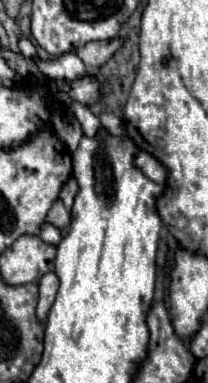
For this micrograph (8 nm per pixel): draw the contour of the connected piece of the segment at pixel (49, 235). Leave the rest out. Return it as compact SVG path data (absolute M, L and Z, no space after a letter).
M43 224L39 236L41 236L45 242L49 242L49 244L59 244L59 242L61 242L61 232L59 232L55 226L51 226L51 224Z

